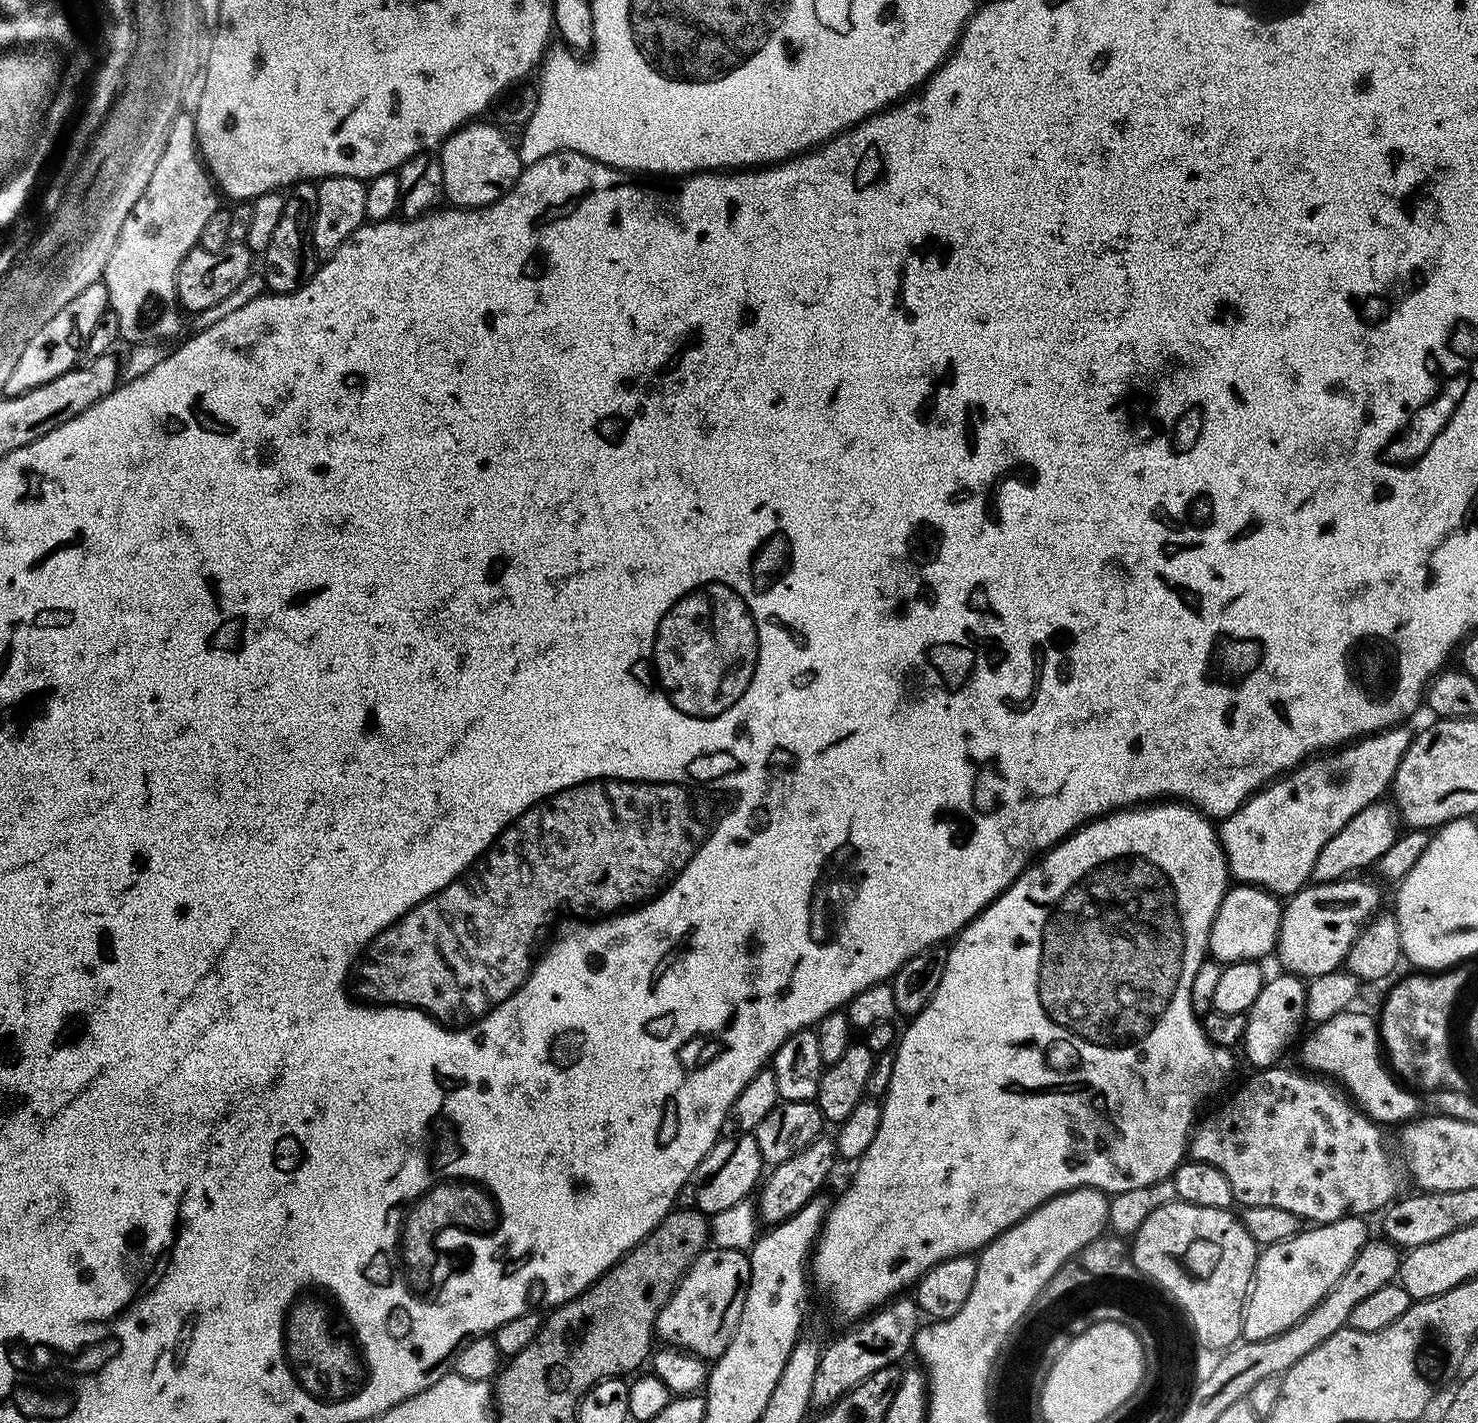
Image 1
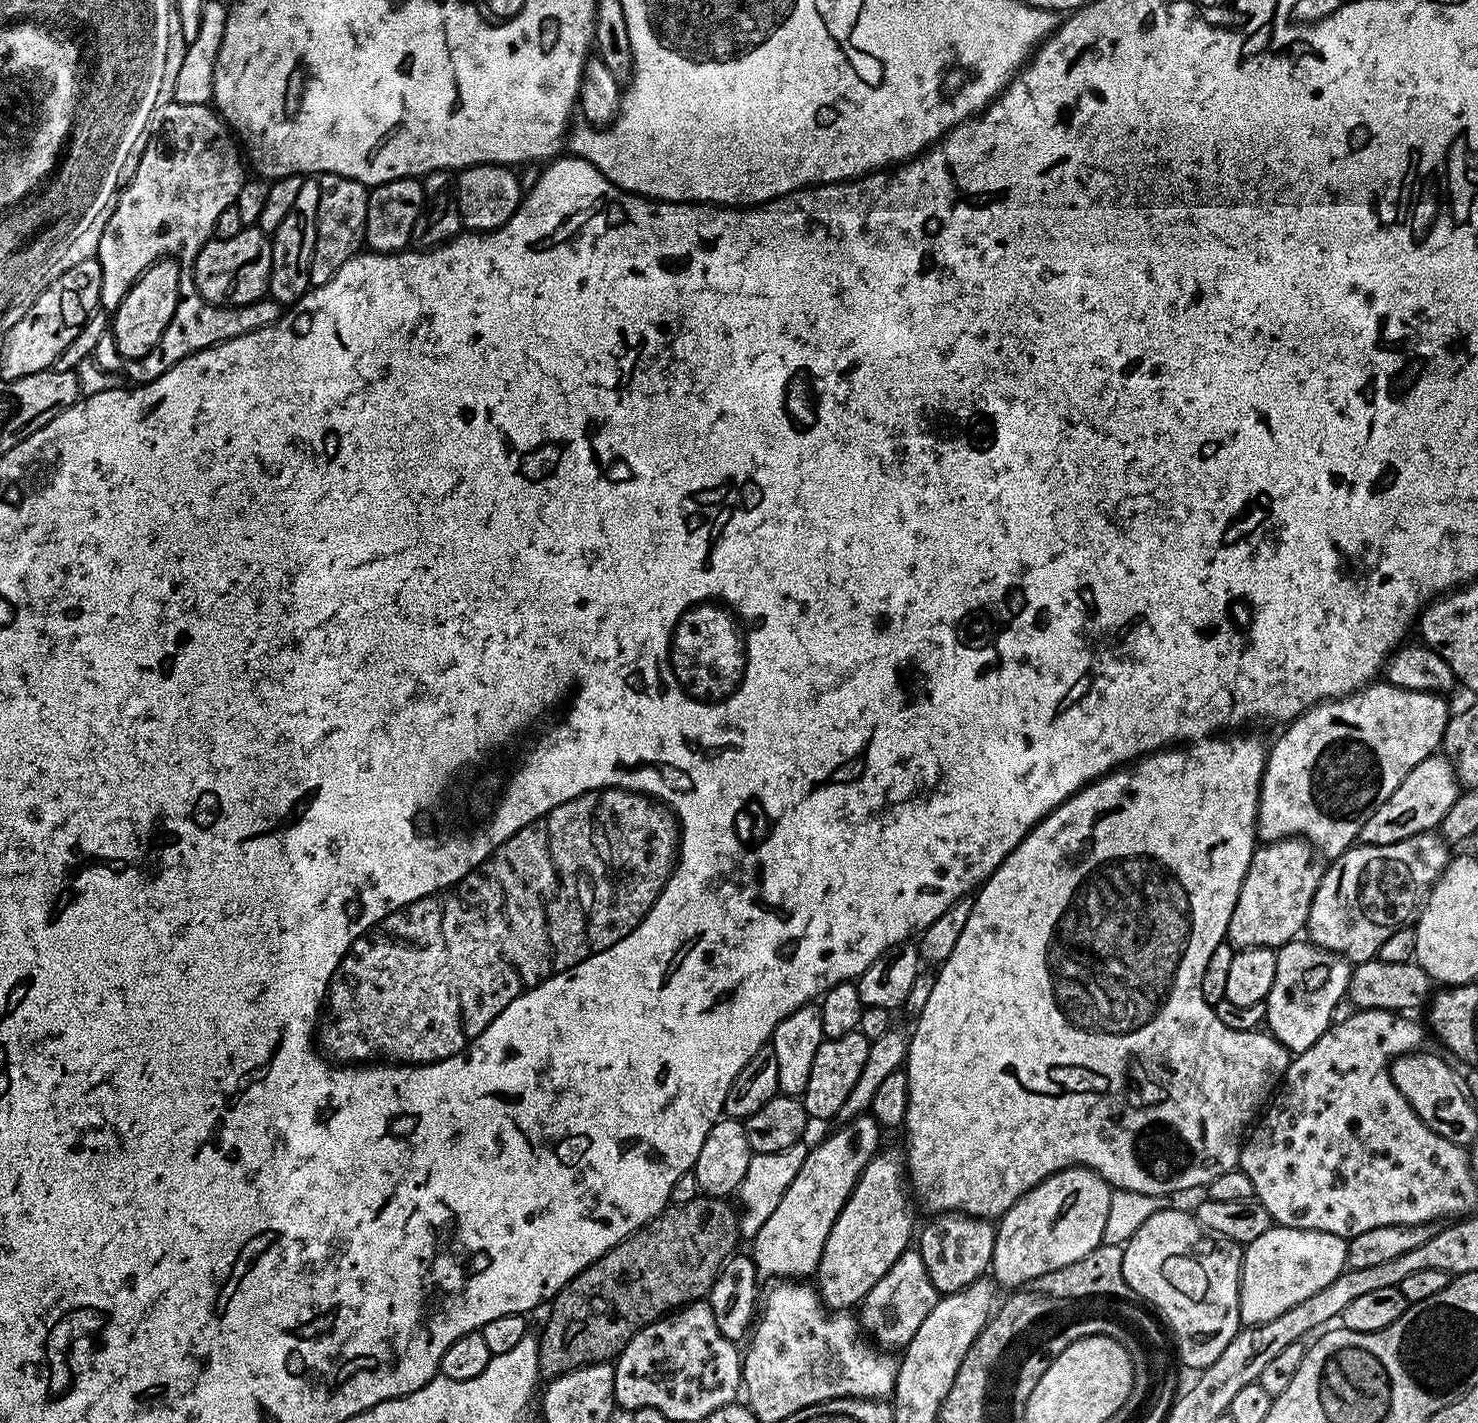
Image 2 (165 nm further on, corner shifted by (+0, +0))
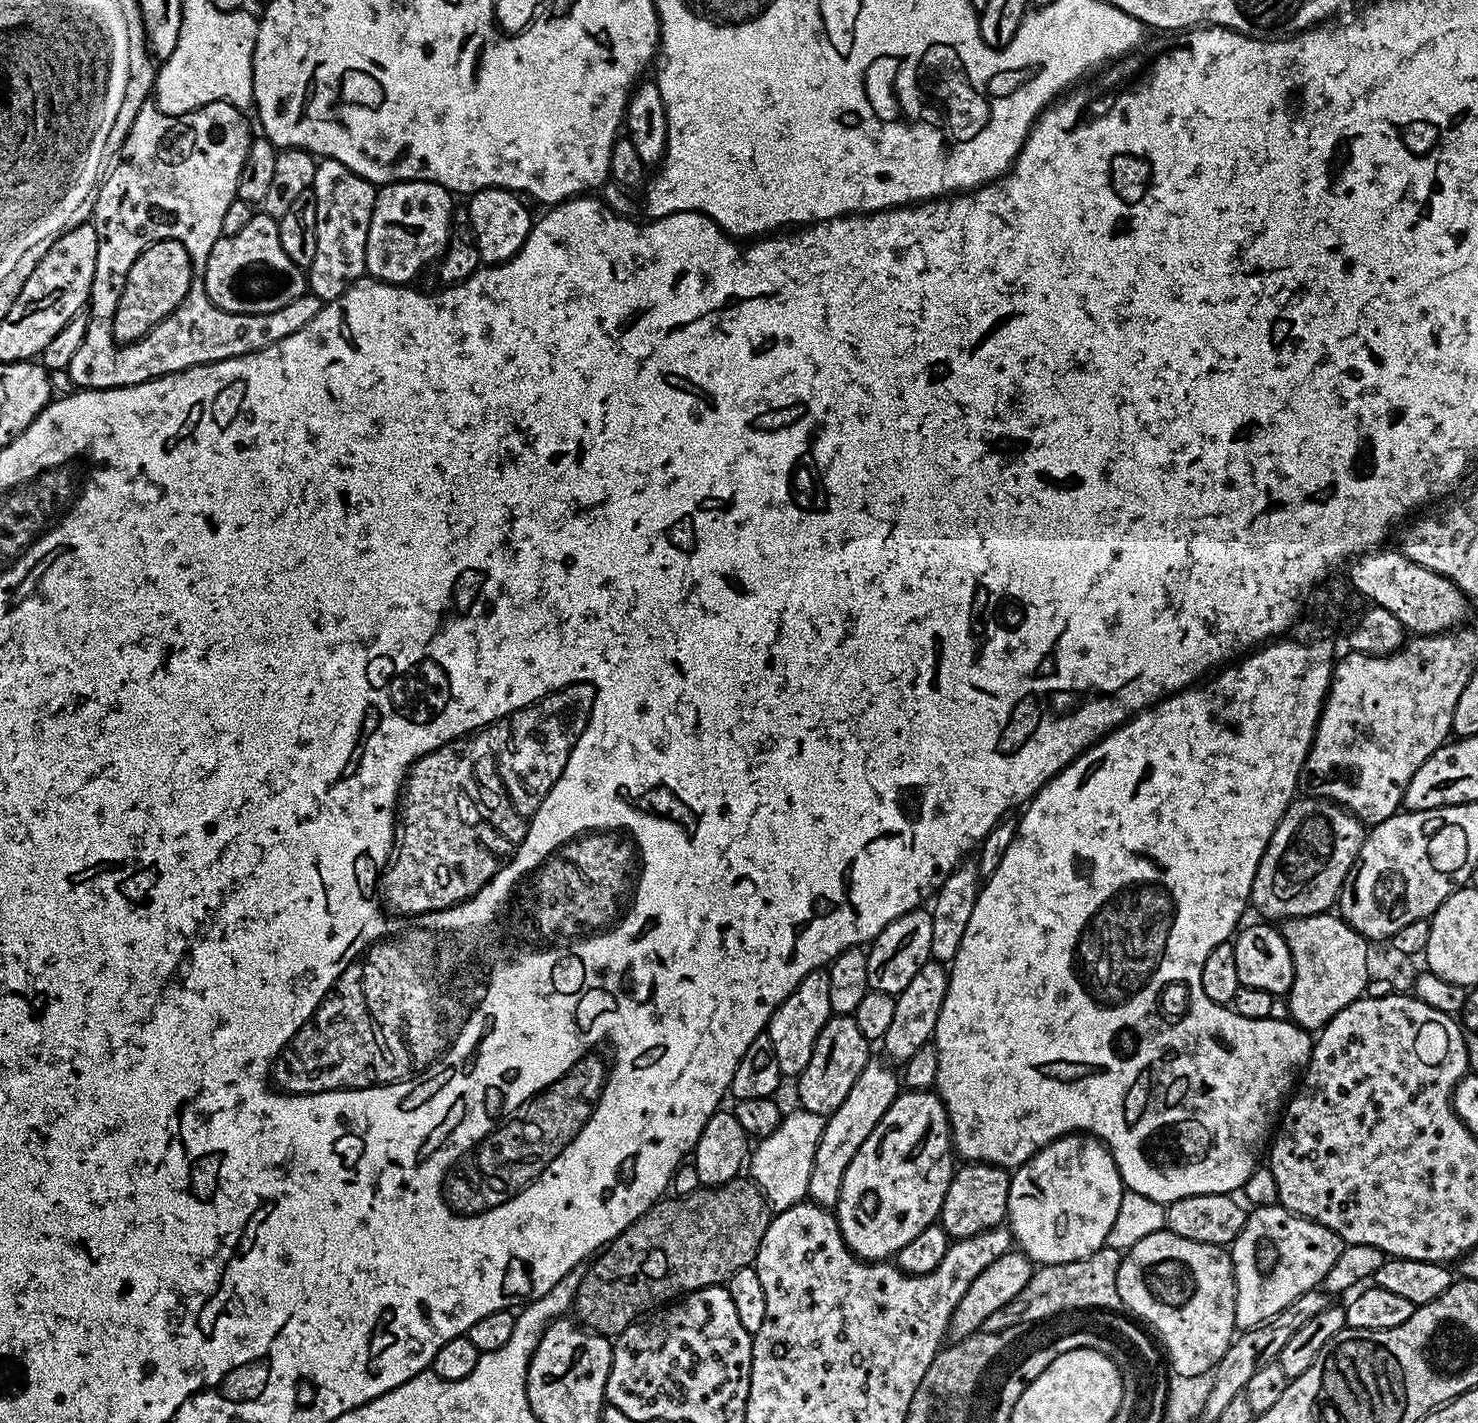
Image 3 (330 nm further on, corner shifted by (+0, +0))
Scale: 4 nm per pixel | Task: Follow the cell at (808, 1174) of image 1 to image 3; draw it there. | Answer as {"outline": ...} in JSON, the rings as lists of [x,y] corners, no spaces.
{"outline":[[[930,958],[924,963],[922,970],[914,974],[906,990],[902,990],[895,996],[894,1018],[891,1019],[890,1026],[887,1027],[882,1039],[885,1052],[883,1055],[889,1061],[903,1062],[910,1059],[917,1050],[922,1050],[922,1046],[935,1037],[938,1014],[942,1014],[942,1002],[946,1002],[946,990],[949,983],[949,969],[941,961]]]}

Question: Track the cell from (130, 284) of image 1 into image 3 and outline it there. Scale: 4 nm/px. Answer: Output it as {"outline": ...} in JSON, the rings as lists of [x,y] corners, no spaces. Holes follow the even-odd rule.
{"outline":[[[226,101],[210,102],[181,116],[162,113],[152,102],[144,103],[137,110],[137,117],[134,118],[124,145],[119,150],[120,161],[111,165],[94,196],[98,258],[94,262],[88,329],[82,346],[78,346],[78,354],[70,358],[70,366],[67,368],[77,389],[129,388],[199,364],[213,364],[251,352],[261,352],[266,346],[302,330],[302,326],[306,326],[318,314],[322,302],[311,290],[306,290],[302,298],[294,298],[290,306],[282,306],[282,310],[270,310],[266,314],[254,315],[238,315],[236,312],[224,311],[206,294],[203,277],[206,262],[210,258],[214,242],[221,237],[222,217],[226,215],[230,202],[237,200],[238,174],[242,174],[242,162],[246,162],[246,154],[254,139],[246,117],[248,116],[243,111]],[[165,239],[176,239],[189,252],[193,275],[189,291],[180,305],[145,337],[131,344],[119,345],[112,339],[111,324],[129,268],[143,250]]]}

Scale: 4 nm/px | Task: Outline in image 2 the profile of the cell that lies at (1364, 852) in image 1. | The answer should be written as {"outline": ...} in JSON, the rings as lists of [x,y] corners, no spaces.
{"outline":[[[1443,754],[1427,756],[1406,778],[1402,778],[1402,786],[1370,814],[1366,826],[1362,826],[1359,843],[1374,846],[1390,846],[1394,842],[1402,842],[1402,838],[1410,838],[1419,832],[1431,832],[1439,829],[1446,818],[1446,810],[1454,806],[1454,802],[1462,791],[1462,785],[1456,778],[1455,767],[1449,757]]]}

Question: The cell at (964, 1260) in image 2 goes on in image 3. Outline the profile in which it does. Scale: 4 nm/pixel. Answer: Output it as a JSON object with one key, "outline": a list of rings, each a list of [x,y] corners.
{"outline":[[[968,1162],[965,1168],[957,1167],[940,1207],[938,1223],[953,1240],[965,1240],[991,1228],[999,1228],[1008,1214],[1008,1195],[1012,1181],[1009,1169],[996,1162]]]}

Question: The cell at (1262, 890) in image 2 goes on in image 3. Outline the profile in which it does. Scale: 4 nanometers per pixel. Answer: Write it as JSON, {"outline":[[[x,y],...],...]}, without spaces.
{"outline":[[[1300,799],[1289,803],[1280,823],[1273,827],[1250,889],[1251,907],[1256,907],[1268,922],[1327,913],[1331,909],[1328,907],[1337,903],[1340,887],[1355,864],[1366,835],[1359,818],[1331,800]]]}

